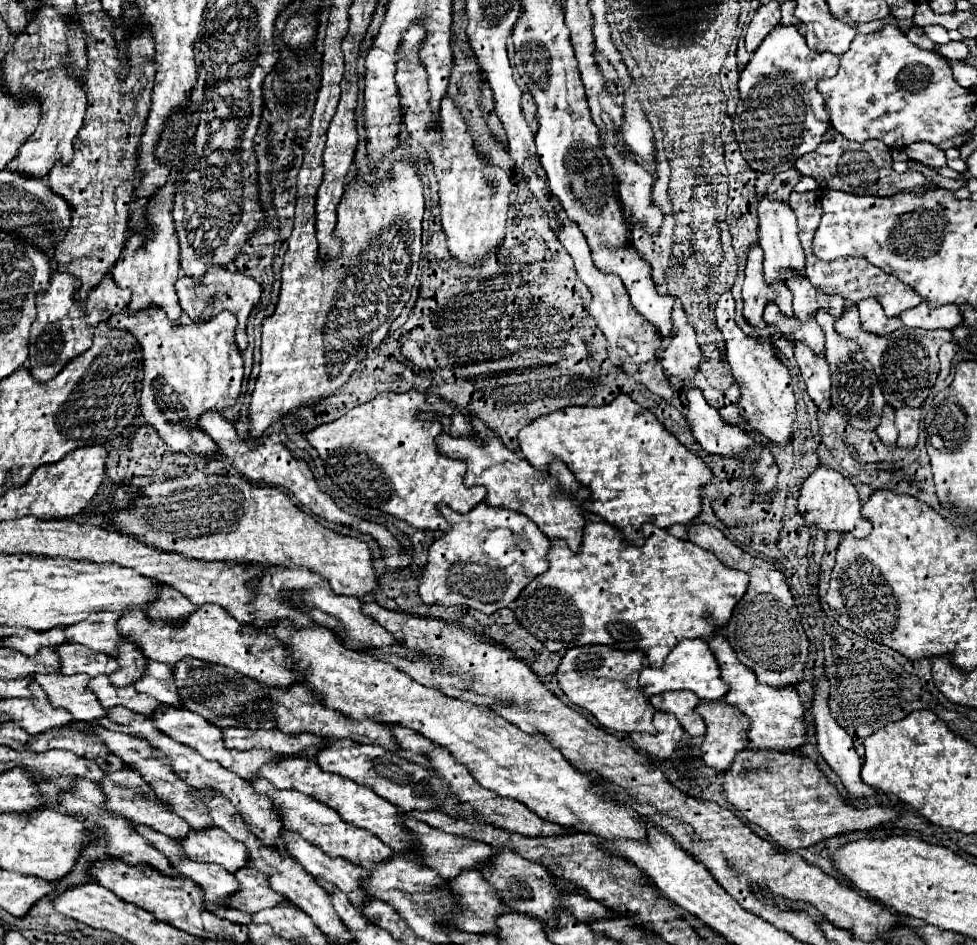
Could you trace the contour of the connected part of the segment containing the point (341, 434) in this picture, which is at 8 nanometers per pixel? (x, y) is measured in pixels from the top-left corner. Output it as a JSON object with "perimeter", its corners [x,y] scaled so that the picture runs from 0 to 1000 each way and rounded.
{"perimeter":[[[390,416],[382,424],[367,429],[359,435],[355,435],[349,443],[333,448],[320,456],[314,458],[314,467],[318,473],[324,475],[335,503],[345,511],[357,526],[365,528],[367,532],[374,532],[378,537],[390,539],[406,549],[417,551],[419,556],[433,560],[433,562],[458,562],[460,553],[453,549],[449,534],[458,534],[468,543],[478,543],[492,530],[496,530],[496,515],[476,515],[474,513],[474,490],[462,488],[460,484],[451,481],[445,473],[445,462],[453,456],[453,450],[449,446],[431,446],[427,443],[427,437],[441,435],[447,439],[455,439],[463,446],[461,459],[464,462],[480,461],[485,458],[480,439],[472,437],[468,431],[464,431],[458,422],[451,422],[449,418],[437,418],[437,416]]]}

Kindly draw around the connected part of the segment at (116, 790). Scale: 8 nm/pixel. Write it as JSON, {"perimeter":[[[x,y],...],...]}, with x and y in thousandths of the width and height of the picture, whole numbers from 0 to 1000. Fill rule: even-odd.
{"perimeter":[[[126,814],[126,816],[110,818],[103,829],[103,835],[107,837],[110,848],[112,848],[110,856],[116,856],[118,860],[134,867],[140,873],[157,875],[159,879],[165,879],[165,881],[173,884],[175,888],[189,888],[189,884],[193,879],[193,871],[189,871],[189,867],[185,867],[181,860],[173,860],[169,850],[163,850],[163,846],[159,846],[159,841],[153,837],[153,831],[138,816]],[[153,841],[157,841],[157,843],[153,843]]]}

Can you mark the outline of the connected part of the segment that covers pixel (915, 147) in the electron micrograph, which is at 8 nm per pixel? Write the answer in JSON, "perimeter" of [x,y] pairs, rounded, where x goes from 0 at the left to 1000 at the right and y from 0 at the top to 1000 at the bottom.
{"perimeter":[[[934,151],[932,156],[928,156],[928,164],[930,168],[934,170],[943,170],[947,175],[953,175],[953,177],[967,177],[969,175],[969,166],[963,158],[959,158],[957,153],[951,153],[951,151]]]}

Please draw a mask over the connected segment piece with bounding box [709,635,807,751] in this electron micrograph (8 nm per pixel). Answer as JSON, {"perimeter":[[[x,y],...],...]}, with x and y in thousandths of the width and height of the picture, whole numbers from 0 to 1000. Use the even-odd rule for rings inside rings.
{"perimeter":[[[732,672],[726,676],[726,685],[730,687],[736,706],[738,706],[738,716],[746,725],[746,733],[740,738],[742,744],[754,748],[760,757],[767,759],[769,771],[767,771],[767,784],[771,786],[771,793],[779,795],[814,795],[816,790],[826,786],[826,767],[824,767],[824,748],[814,733],[814,729],[793,729],[787,725],[781,725],[773,719],[771,710],[767,706],[758,704],[756,697],[752,695],[748,683],[744,680],[742,674]]]}

